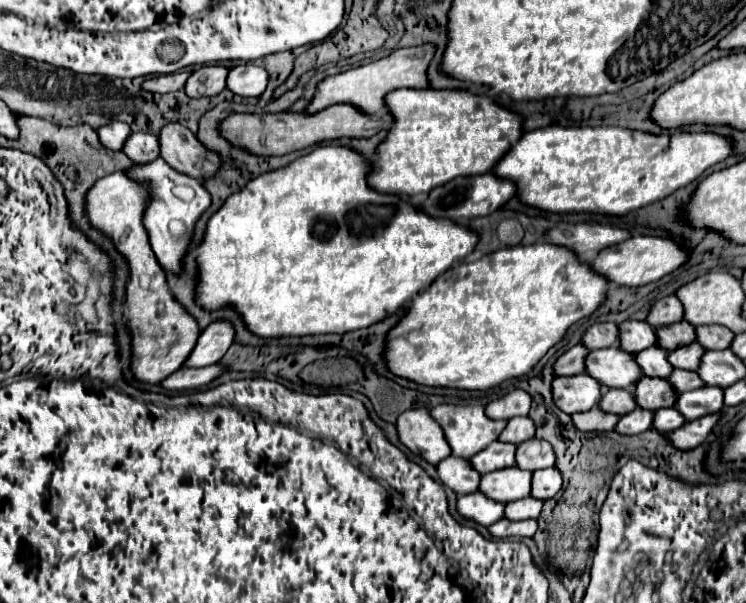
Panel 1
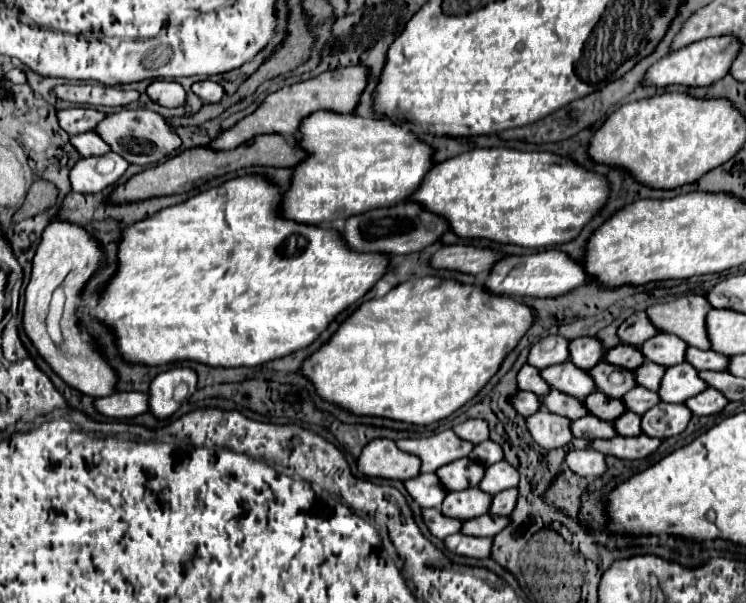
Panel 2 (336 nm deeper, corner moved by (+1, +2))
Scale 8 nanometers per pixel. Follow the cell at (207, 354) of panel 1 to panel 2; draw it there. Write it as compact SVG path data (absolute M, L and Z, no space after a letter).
M178 366L170 368L166 372L160 372L152 384L150 384L150 412L158 418L168 418L172 416L180 402L174 400L174 390L180 382L186 382L190 386L190 394L196 390L198 374L188 368L188 366Z

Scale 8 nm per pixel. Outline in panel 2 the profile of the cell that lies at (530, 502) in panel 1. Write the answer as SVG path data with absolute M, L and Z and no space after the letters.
M490 514L464 520L462 532L470 536L496 536L510 524L510 518L490 518Z

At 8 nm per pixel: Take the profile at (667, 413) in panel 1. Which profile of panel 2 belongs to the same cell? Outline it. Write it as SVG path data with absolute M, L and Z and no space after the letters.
M624 412L618 420L614 420L616 432L618 432L620 436L638 436L638 434L642 434L642 430L640 430L640 420L642 420L640 414Z

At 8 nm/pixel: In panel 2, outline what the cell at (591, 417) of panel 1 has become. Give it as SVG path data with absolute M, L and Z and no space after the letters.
M540 408L536 414L526 418L532 438L542 448L568 446L574 440L574 434L570 434L570 422L572 420L562 418L560 414L550 414L546 408Z

